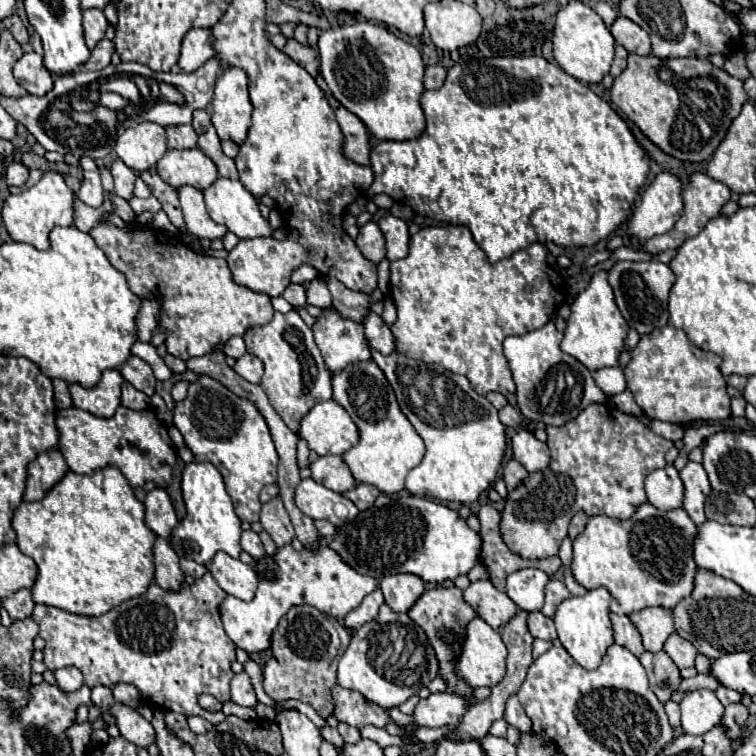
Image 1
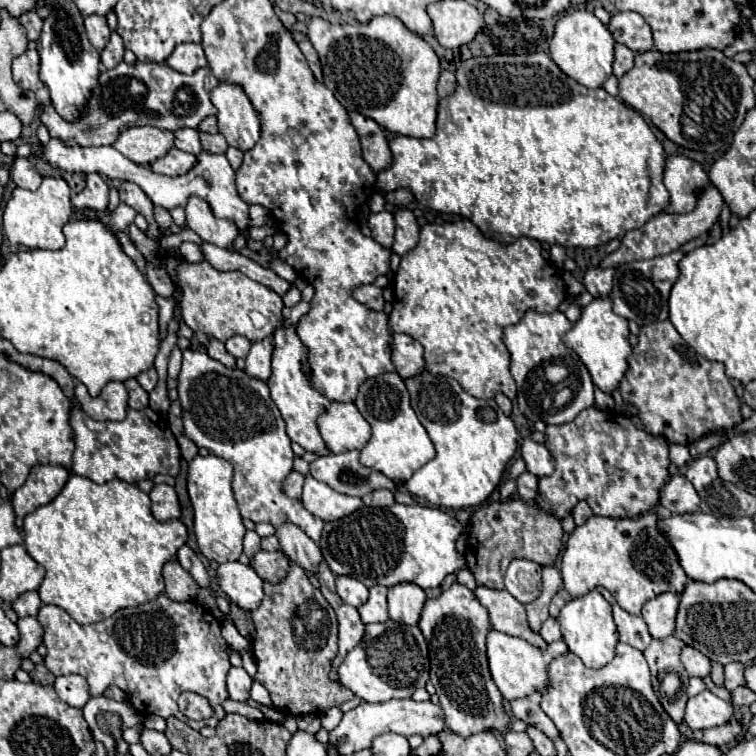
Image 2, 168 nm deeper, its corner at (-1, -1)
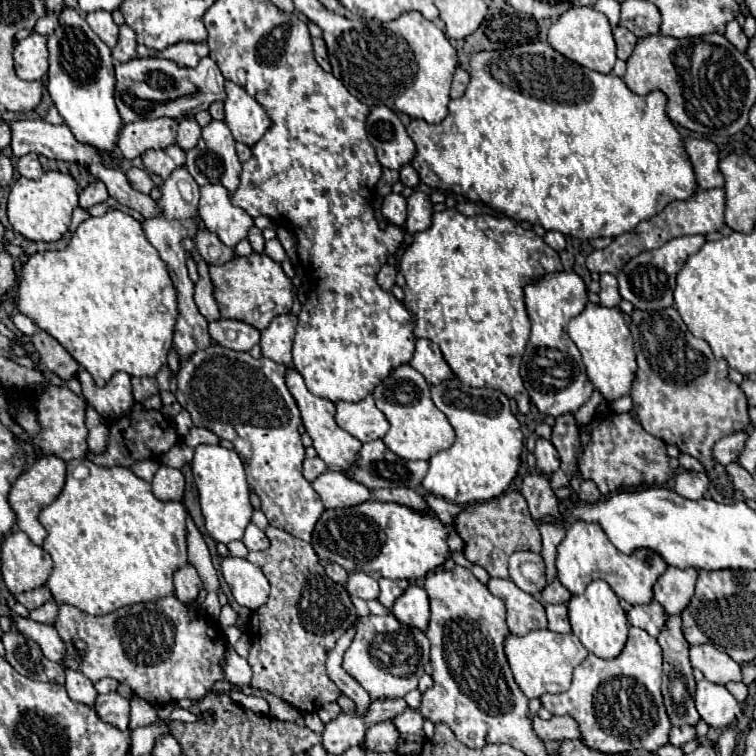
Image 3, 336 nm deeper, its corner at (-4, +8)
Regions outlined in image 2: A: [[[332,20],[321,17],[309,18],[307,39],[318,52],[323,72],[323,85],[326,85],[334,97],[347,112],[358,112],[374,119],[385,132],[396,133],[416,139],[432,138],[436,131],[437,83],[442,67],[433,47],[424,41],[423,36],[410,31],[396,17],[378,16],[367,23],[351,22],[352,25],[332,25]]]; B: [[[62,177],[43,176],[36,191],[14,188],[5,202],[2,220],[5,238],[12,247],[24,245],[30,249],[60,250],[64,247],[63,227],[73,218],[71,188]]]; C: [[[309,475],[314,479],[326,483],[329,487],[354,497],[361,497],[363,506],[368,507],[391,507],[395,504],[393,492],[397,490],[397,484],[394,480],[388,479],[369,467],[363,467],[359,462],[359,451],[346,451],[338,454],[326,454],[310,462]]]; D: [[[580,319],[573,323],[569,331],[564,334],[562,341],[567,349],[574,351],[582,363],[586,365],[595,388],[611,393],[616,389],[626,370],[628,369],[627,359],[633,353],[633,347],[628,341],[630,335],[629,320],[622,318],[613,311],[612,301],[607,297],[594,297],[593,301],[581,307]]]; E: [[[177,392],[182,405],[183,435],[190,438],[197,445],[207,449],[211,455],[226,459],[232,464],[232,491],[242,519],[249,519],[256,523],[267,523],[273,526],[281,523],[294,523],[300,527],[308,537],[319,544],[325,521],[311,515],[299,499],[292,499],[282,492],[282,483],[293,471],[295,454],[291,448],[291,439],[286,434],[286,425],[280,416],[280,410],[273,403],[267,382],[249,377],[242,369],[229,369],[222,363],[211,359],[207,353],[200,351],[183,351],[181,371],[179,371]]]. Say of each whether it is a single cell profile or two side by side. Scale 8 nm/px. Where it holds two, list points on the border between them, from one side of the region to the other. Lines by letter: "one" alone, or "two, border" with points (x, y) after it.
A: one
B: one
C: two, border (393, 491), (384, 487), (375, 488), (361, 497)
D: one
E: one

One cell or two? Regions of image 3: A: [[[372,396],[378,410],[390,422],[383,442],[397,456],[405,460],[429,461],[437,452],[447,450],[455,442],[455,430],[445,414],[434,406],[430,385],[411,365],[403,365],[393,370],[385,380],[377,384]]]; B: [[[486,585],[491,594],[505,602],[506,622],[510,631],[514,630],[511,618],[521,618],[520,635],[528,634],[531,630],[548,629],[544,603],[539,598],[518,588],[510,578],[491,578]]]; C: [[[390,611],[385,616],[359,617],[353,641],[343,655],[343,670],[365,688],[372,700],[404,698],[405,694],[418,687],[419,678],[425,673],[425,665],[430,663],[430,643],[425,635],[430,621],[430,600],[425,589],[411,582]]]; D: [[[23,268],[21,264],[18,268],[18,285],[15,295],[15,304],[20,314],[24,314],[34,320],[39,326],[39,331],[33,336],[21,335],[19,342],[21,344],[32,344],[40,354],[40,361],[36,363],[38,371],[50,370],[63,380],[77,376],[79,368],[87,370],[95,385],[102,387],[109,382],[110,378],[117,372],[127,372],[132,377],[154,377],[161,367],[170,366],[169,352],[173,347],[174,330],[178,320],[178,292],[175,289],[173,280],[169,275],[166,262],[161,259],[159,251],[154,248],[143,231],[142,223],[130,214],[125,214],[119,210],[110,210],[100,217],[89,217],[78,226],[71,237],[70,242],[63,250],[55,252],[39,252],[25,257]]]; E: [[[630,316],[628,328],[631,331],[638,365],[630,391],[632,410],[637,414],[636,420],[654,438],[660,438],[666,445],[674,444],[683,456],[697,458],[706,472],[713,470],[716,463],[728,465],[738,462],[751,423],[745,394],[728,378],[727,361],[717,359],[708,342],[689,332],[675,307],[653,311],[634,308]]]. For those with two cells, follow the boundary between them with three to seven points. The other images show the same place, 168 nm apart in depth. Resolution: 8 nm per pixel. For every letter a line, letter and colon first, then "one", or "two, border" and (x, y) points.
A: one
B: one
C: two, border (391, 613), (400, 623), (411, 625), (424, 632)
D: two, border (39, 329), (42, 328), (49, 333), (76, 361), (79, 367)
E: two, border (748, 429), (738, 429), (728, 433), (714, 444), (712, 455), (716, 462)

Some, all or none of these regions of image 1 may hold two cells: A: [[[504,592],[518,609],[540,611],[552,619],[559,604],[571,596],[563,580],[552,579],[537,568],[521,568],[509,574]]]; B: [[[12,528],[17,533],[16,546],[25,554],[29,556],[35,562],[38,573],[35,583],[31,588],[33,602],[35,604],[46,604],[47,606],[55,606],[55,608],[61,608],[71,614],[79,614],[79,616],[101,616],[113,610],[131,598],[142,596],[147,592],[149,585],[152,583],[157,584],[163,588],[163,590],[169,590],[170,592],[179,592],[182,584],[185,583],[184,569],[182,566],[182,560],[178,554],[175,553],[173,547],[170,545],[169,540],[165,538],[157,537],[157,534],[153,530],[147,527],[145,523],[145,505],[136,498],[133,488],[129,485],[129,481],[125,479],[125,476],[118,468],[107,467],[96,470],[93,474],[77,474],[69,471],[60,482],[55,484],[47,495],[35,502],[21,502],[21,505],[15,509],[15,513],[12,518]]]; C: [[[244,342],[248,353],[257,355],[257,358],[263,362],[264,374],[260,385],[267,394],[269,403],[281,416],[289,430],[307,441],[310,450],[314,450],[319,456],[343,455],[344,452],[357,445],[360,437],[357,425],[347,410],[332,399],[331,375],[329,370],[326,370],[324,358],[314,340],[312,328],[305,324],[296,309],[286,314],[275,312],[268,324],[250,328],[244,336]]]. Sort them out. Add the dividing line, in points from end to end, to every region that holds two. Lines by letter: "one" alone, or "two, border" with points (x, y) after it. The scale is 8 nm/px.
A: two, border (551, 578), (544, 587), (543, 604), (540, 607), (540, 611)
B: two, border (157, 537), (152, 545), (154, 582)
C: two, border (331, 399), (319, 401), (300, 420), (298, 433)

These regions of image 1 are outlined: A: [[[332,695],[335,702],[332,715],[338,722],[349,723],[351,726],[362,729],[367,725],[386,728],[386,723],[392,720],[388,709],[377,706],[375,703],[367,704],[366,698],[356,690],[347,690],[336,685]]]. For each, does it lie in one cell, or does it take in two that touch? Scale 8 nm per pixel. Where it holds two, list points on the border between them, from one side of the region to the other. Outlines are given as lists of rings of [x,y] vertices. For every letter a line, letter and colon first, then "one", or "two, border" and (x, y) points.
A: one

